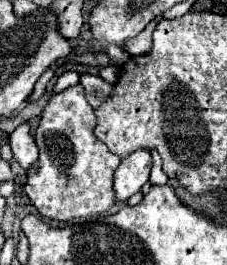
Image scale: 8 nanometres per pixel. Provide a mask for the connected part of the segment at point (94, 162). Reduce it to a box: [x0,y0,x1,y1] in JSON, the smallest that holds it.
[25,84,121,222]

